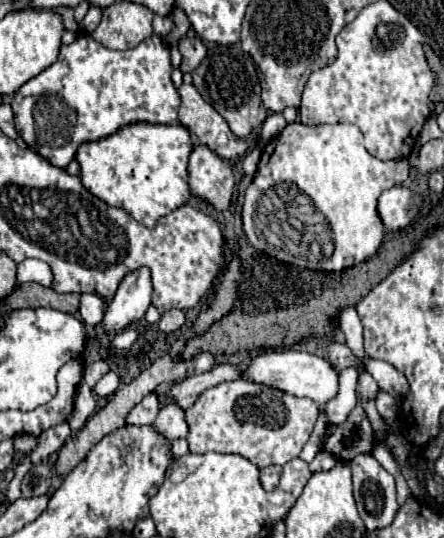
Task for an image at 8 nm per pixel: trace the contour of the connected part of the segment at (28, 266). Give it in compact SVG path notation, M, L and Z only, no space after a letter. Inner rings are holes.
M25 259L17 267L17 281L19 285L39 283L43 287L51 287L51 281L53 281L51 267L39 259Z

